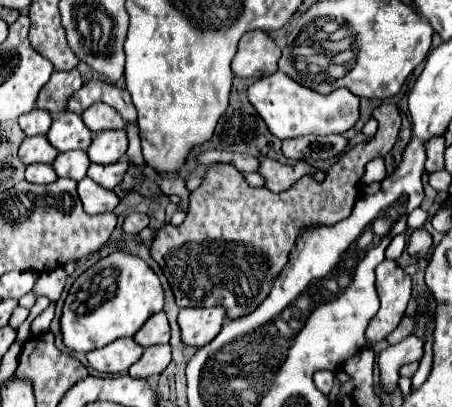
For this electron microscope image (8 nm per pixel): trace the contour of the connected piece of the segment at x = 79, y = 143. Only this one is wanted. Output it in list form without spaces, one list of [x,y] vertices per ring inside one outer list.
[[[64,111],[58,115],[48,131],[48,141],[58,151],[70,151],[70,149],[88,149],[92,143],[92,131],[84,125],[82,117],[70,111]]]

